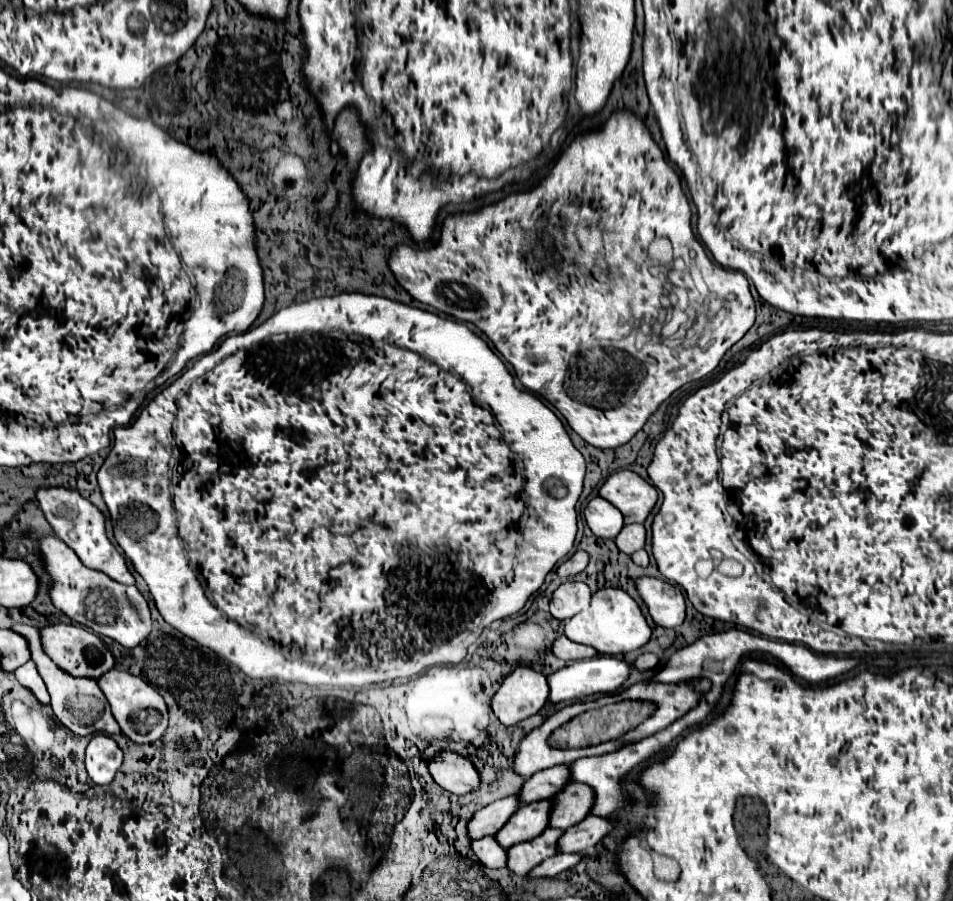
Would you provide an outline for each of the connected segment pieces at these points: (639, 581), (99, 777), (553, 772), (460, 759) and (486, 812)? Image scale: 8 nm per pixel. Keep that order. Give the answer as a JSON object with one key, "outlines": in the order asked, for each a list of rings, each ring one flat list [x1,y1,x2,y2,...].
{"outlines":[[[650,576,636,578,634,584,640,598,648,606,652,620,658,626,676,628,684,622,686,602,678,586,672,586,662,578,650,578]],[[98,734,90,740,86,748,86,772,94,784,98,786,110,784,120,764,122,764,122,750,110,736]],[[568,766,540,770,522,784,518,798,522,804,552,798,552,794,556,794,556,790,562,790,566,784,568,784]],[[452,750,436,752,430,758,428,770,434,782,452,794,468,794,480,784,474,764,466,756]],[[508,796,502,800,496,800,480,810,474,812,474,816,468,820,468,838,480,840,484,836,494,836,504,822,514,814,514,810,520,808,520,802,516,802,516,796]]]}

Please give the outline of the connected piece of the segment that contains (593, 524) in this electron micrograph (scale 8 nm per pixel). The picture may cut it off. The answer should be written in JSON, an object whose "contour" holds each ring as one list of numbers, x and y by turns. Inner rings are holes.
{"contour":[[600,496,588,502,584,510,584,518,586,518,588,528,598,538,616,538,624,526,622,514,610,502,604,502,604,498]]}

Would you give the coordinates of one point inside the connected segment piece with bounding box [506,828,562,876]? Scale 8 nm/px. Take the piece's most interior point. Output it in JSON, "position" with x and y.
{"position":[522,857]}

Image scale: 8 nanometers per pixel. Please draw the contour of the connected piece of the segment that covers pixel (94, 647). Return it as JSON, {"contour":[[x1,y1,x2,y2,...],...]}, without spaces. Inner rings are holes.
{"contour":[[74,624,44,626,40,628,40,640,42,640,42,650,54,660,54,664,72,676,100,678,106,670,114,666,114,658,106,648,106,644,96,634,92,634,82,626,74,626]]}

